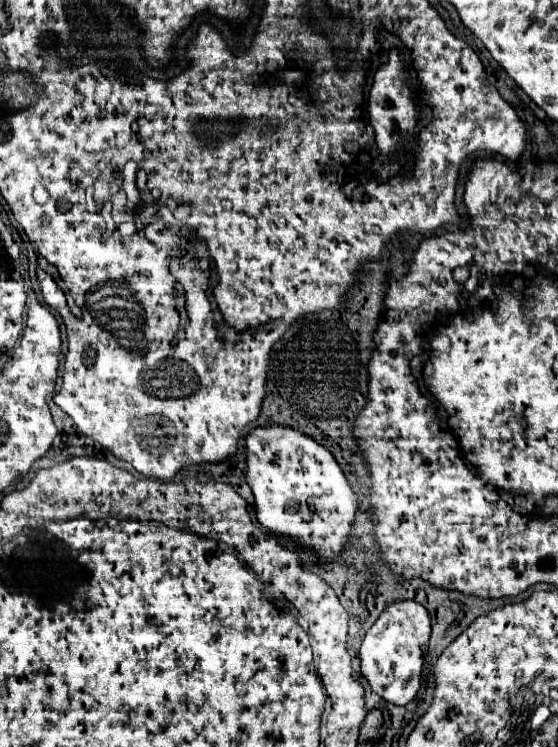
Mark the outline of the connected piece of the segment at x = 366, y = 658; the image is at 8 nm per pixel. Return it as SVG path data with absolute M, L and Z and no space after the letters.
M400 600L390 604L366 632L360 648L360 672L370 682L372 690L384 700L398 706L414 700L420 688L424 652L428 648L432 628L430 624L432 620L428 616L428 610L420 602Z

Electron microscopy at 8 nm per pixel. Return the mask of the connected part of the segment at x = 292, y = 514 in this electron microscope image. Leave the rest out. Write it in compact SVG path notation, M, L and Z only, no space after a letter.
M268 426L256 428L246 436L246 462L248 462L248 484L254 494L254 508L258 522L282 536L292 538L304 550L312 552L316 560L340 558L346 550L350 532L354 528L354 516L358 512L358 498L350 488L344 472L340 470L334 456L310 436L296 432L294 428Z

